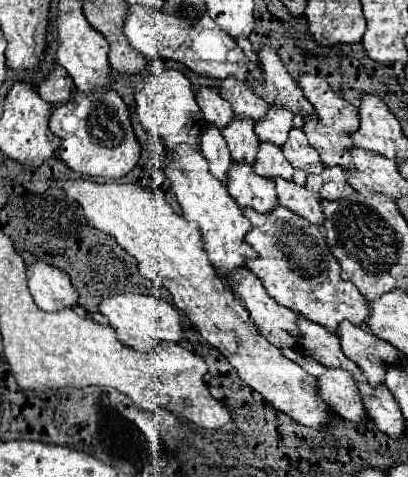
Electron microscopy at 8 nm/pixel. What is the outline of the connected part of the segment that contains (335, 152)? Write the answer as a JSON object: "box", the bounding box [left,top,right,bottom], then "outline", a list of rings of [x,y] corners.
{"box":[299,74,357,168],"outline":[[[301,74],[299,78],[299,86],[303,90],[303,94],[307,96],[307,100],[315,106],[315,114],[307,114],[301,112],[303,116],[303,132],[309,140],[309,144],[319,152],[321,162],[325,166],[343,166],[349,168],[351,164],[351,154],[347,152],[353,142],[351,142],[351,132],[357,130],[357,108],[353,104],[349,104],[339,92],[335,92],[323,78],[319,76],[311,76],[311,74]]]}

